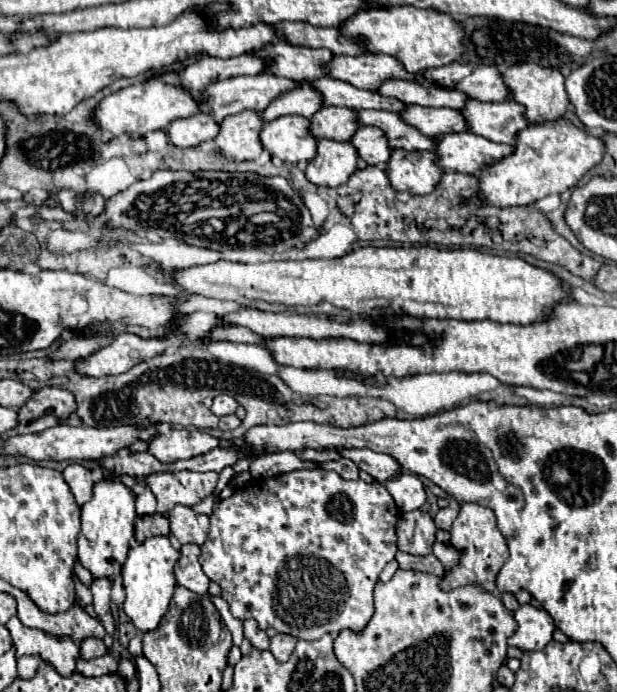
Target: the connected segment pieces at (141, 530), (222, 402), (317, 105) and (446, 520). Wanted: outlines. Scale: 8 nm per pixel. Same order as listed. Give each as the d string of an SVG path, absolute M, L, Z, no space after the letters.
M148 514L148 516L136 516L136 540L142 542L150 536L168 536L170 526L168 518L162 514Z
M216 396L214 398L214 404L212 404L212 412L216 416L226 416L226 414L234 414L234 410L238 408L238 402L232 398L232 396Z
M302 84L294 92L286 92L286 96L278 96L278 100L274 100L274 104L270 104L270 108L262 112L262 116L266 122L286 114L300 114L312 118L320 108L324 108L322 94L312 84Z
M440 508L438 510L438 514L434 516L434 522L436 522L436 526L440 528L440 530L450 530L450 526L452 526L452 522L456 520L456 516L458 516L458 510L454 510L454 508Z

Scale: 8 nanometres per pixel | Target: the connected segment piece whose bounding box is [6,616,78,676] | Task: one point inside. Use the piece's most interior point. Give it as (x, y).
(61, 654)

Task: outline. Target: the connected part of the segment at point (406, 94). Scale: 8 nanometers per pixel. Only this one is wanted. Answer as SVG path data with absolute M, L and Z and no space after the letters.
M388 80L382 84L382 96L392 96L402 100L404 104L418 104L418 106L446 106L462 110L466 102L470 100L460 90L442 88L428 82L416 82L416 80Z

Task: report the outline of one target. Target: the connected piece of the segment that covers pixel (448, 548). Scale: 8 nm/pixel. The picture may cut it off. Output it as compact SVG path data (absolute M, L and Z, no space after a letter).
M436 542L436 544L434 544L434 556L444 564L446 570L458 566L458 562L460 562L460 552L456 552L452 544Z

